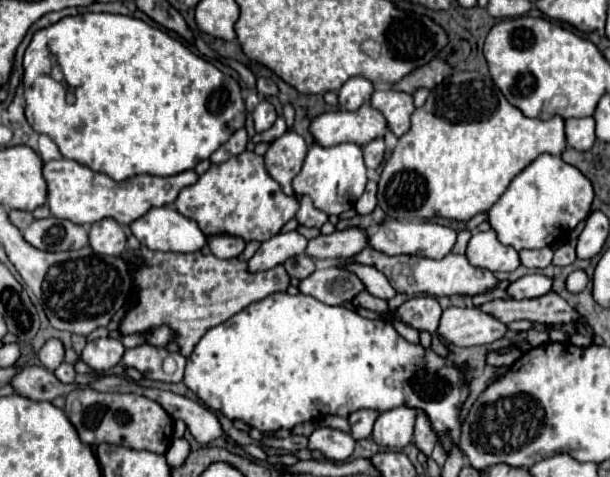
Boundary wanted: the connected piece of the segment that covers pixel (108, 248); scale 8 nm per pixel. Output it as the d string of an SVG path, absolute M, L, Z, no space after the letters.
M114 219L96 221L90 227L90 247L100 255L120 255L126 249L122 225Z

